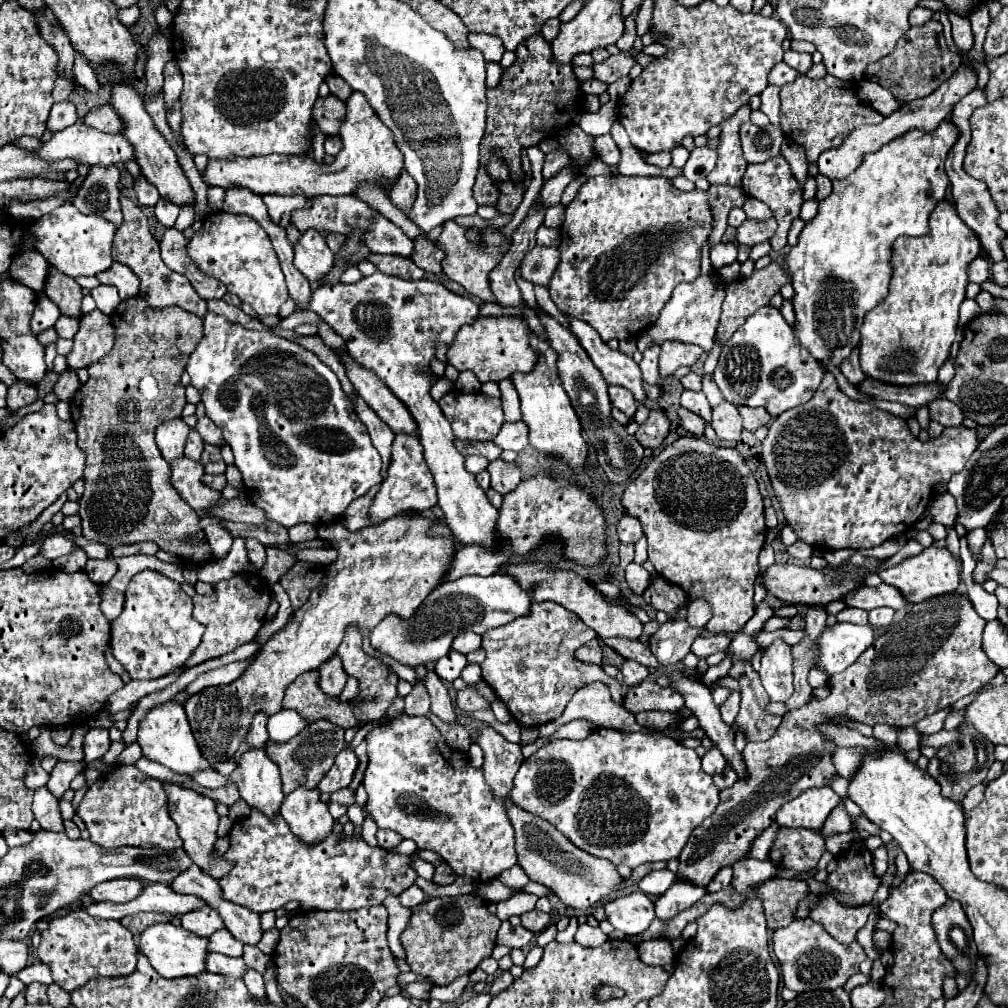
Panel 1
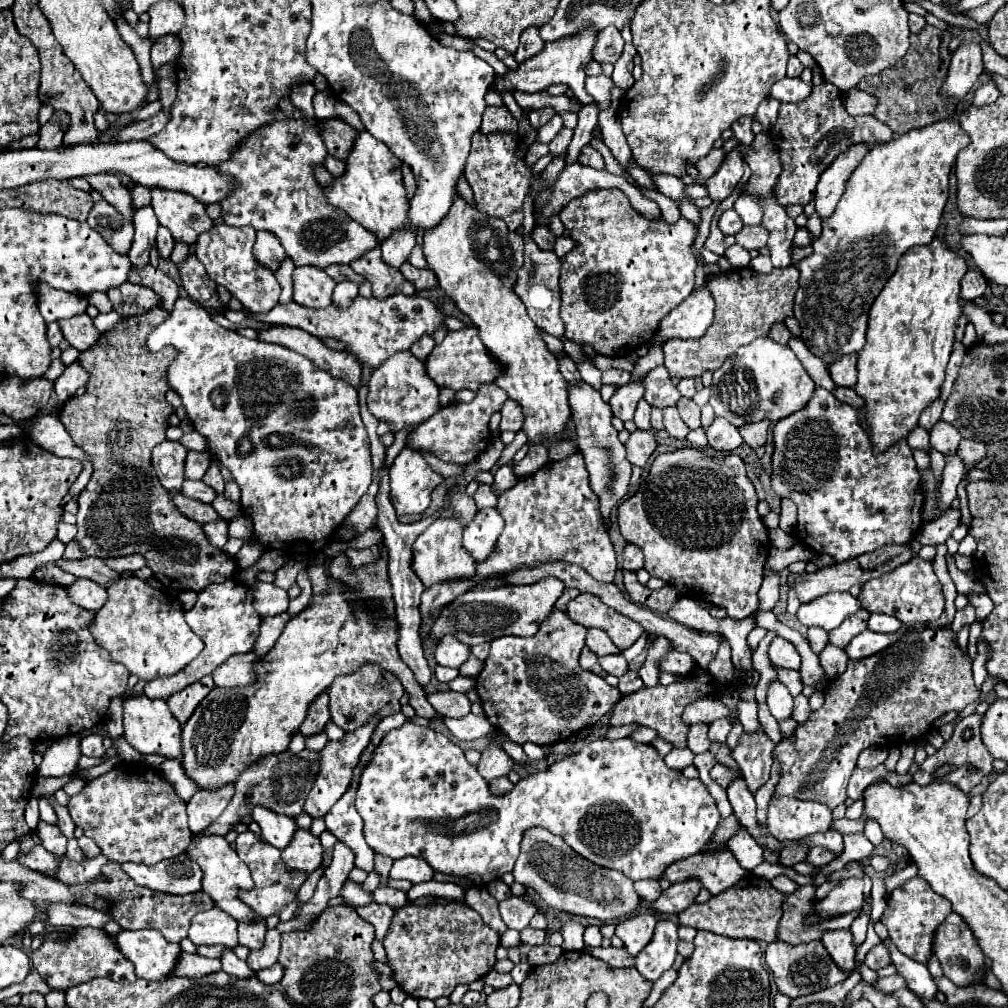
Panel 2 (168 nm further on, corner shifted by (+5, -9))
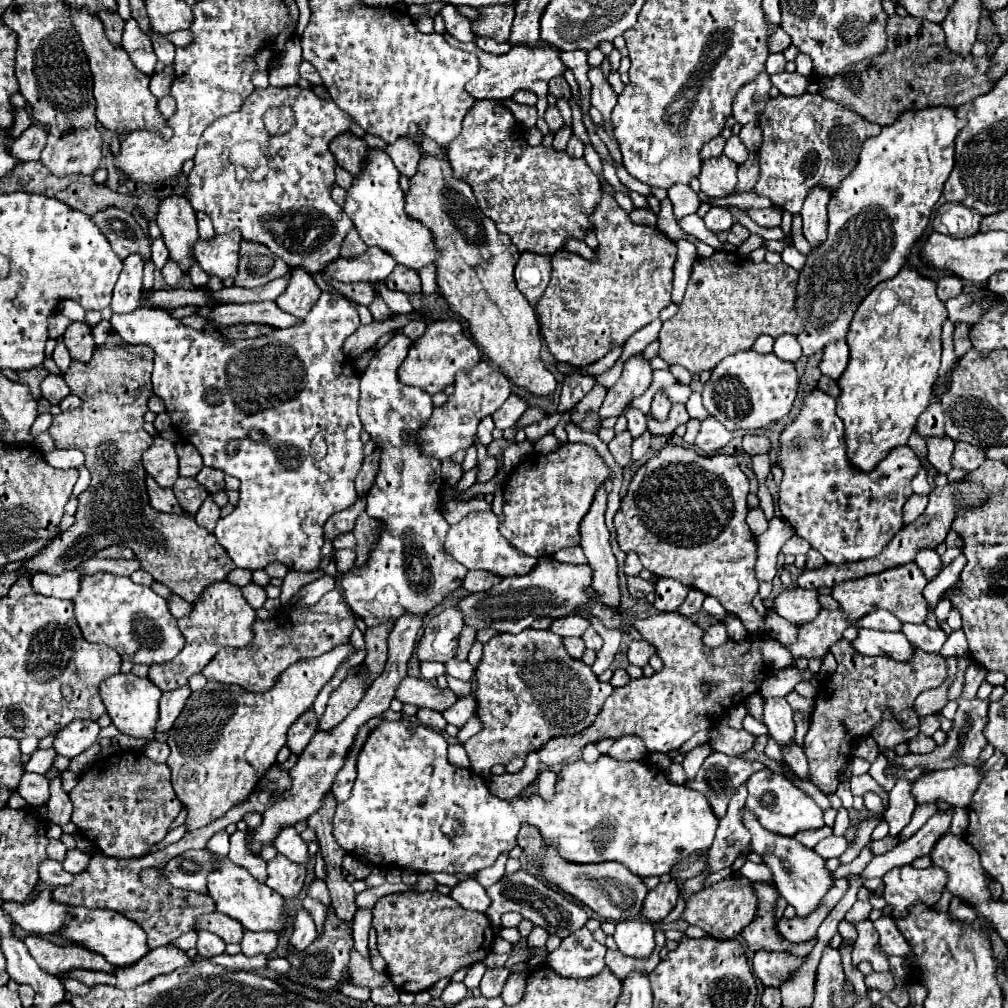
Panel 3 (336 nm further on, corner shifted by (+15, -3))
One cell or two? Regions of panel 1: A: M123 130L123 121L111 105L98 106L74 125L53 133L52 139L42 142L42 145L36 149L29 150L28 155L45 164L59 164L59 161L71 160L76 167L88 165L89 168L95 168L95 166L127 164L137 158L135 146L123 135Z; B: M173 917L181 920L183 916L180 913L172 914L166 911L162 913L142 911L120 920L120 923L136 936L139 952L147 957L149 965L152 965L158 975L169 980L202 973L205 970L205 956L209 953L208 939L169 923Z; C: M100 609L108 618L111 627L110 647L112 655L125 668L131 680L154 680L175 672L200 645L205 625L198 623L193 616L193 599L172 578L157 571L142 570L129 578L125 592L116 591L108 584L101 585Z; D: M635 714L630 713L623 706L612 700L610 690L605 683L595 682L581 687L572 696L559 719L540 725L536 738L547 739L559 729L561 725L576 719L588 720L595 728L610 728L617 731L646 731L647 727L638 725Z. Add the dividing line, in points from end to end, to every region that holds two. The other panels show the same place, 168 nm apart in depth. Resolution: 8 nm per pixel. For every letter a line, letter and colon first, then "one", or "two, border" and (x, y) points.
A: two, border (81, 119), (89, 126), (98, 130), (122, 134)
B: two, border (168, 922), (151, 924), (136, 937)
C: two, border (124, 592), (123, 606), (119, 614), (110, 622)
D: one

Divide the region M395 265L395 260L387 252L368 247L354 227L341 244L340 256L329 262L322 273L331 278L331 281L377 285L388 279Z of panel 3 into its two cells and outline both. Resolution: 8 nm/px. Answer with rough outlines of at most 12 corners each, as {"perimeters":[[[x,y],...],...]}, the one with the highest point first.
{"perimeters":[[[351,228],[341,244],[340,256],[353,258],[366,252],[367,244]],[[367,247],[353,258],[339,256],[323,268],[331,281],[388,279],[395,260],[380,248]]]}

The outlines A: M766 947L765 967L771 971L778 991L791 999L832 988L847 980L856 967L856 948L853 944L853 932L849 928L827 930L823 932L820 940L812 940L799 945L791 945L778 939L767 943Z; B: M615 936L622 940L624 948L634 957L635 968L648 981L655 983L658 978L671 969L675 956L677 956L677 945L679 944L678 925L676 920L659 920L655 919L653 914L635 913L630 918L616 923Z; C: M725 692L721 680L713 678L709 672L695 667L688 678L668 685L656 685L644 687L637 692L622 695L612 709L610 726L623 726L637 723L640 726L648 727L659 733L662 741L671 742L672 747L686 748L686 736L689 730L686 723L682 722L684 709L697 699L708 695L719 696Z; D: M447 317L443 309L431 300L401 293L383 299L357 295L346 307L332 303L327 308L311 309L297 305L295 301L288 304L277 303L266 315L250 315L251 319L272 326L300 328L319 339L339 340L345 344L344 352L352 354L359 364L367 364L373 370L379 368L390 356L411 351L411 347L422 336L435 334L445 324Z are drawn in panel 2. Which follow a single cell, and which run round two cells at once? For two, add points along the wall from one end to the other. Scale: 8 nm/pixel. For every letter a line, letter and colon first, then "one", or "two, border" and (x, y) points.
A: two, border (819, 941), (835, 963), (845, 972), (849, 973)
B: two, border (658, 921), (654, 925), (650, 939), (633, 956)
C: one
D: one

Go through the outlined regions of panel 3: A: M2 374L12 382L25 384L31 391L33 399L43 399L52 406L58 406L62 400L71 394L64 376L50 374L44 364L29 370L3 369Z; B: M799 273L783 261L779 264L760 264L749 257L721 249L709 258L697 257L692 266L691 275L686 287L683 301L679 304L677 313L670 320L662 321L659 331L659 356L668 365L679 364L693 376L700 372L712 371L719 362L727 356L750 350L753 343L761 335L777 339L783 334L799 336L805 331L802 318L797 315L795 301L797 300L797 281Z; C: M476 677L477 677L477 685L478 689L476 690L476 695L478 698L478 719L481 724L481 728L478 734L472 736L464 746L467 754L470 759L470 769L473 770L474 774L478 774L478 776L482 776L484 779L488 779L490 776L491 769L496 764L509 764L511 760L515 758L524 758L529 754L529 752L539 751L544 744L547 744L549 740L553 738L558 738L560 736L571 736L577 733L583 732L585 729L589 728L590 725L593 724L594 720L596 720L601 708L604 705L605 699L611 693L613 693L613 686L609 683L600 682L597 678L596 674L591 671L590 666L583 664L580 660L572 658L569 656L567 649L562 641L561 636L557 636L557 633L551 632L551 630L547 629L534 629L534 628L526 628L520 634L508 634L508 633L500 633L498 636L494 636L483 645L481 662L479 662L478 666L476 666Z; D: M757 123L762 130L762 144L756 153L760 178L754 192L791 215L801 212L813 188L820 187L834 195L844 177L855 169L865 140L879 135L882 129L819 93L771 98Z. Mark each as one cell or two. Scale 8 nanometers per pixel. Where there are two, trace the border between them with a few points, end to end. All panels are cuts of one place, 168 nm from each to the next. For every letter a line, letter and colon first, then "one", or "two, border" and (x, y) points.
A: two, border (49, 372), (39, 384), (41, 398)
B: one
C: one
D: one

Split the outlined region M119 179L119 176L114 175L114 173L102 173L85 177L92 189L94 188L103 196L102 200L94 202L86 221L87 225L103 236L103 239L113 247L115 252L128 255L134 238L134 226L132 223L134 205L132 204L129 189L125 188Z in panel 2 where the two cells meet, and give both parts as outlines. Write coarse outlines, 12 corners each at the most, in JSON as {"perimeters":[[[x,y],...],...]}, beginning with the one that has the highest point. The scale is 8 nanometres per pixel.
{"perimeters":[[[114,173],[89,175],[103,199],[132,222],[134,205],[129,189]],[[104,199],[94,202],[87,225],[118,254],[128,255],[132,222]]]}

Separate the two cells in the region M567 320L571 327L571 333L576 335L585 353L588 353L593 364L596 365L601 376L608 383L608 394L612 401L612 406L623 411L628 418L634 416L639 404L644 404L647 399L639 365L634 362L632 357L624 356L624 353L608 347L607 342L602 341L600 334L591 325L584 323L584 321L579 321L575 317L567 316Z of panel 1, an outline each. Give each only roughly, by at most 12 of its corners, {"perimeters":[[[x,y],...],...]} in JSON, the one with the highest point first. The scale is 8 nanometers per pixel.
{"perimeters":[[[567,316],[571,333],[608,383],[647,399],[641,369],[591,325]],[[608,386],[612,406],[628,418],[639,403],[629,389]]]}

